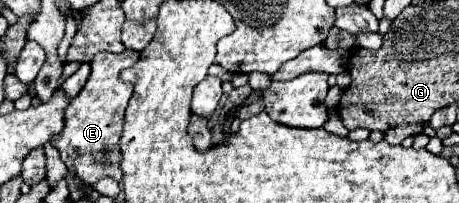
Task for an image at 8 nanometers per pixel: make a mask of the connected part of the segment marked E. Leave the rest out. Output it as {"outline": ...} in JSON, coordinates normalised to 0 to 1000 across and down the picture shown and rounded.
{"outline":[[[275,241],[257,271],[248,261],[214,261],[196,300],[200,360],[153,517],[139,547],[139,635],[109,685],[109,704],[131,744],[135,793],[144,803],[148,842],[166,872],[170,911],[205,921],[218,882],[244,872],[253,892],[266,882],[261,793],[261,655],[270,606],[270,537],[288,468],[288,419],[261,399],[261,350],[288,330],[301,291],[301,251]]]}

